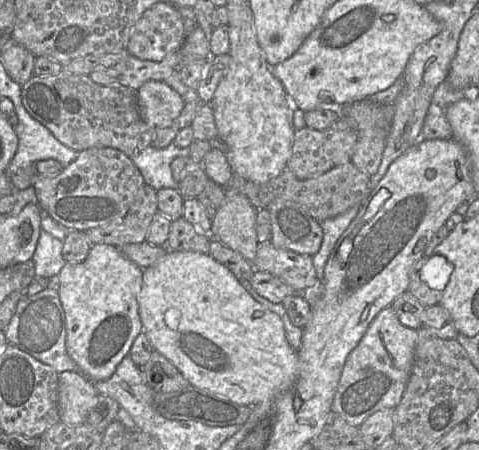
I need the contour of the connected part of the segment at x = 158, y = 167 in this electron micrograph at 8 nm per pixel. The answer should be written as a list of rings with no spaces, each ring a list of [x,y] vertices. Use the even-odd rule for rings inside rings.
[[[174,142],[165,148],[150,145],[130,158],[139,168],[145,184],[158,191],[162,188],[178,190],[178,182],[173,178],[171,162],[176,157],[189,157],[189,147],[180,148]]]

